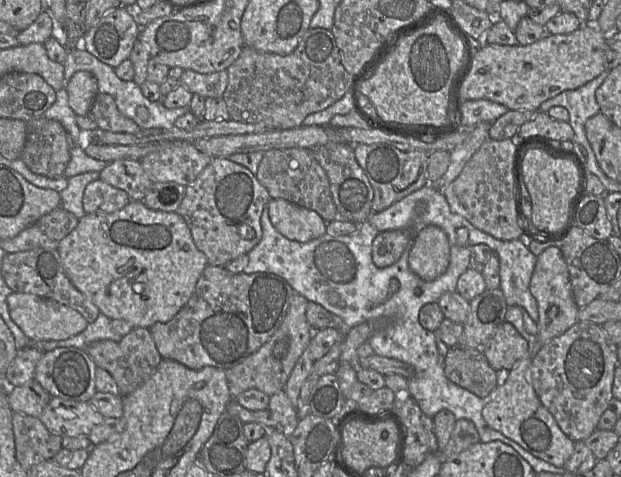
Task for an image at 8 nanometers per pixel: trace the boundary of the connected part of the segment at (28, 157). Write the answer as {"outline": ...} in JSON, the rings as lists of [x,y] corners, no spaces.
{"outline":[[[41,116],[27,122],[27,138],[20,159],[36,174],[59,178],[64,176],[72,146],[72,139],[61,123]]]}

